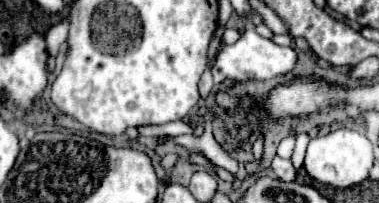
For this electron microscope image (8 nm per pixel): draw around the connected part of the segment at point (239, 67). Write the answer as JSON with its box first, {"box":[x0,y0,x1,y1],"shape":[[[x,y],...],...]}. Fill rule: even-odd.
{"box":[212,27,296,85],"shape":[[[252,27],[246,29],[242,33],[242,37],[234,43],[234,45],[226,45],[214,61],[212,67],[212,77],[214,77],[214,85],[220,85],[226,79],[232,81],[250,81],[250,79],[274,79],[278,75],[286,75],[288,71],[292,71],[296,63],[296,53],[290,47],[280,47],[276,43],[272,43],[270,39],[260,37]]]}

